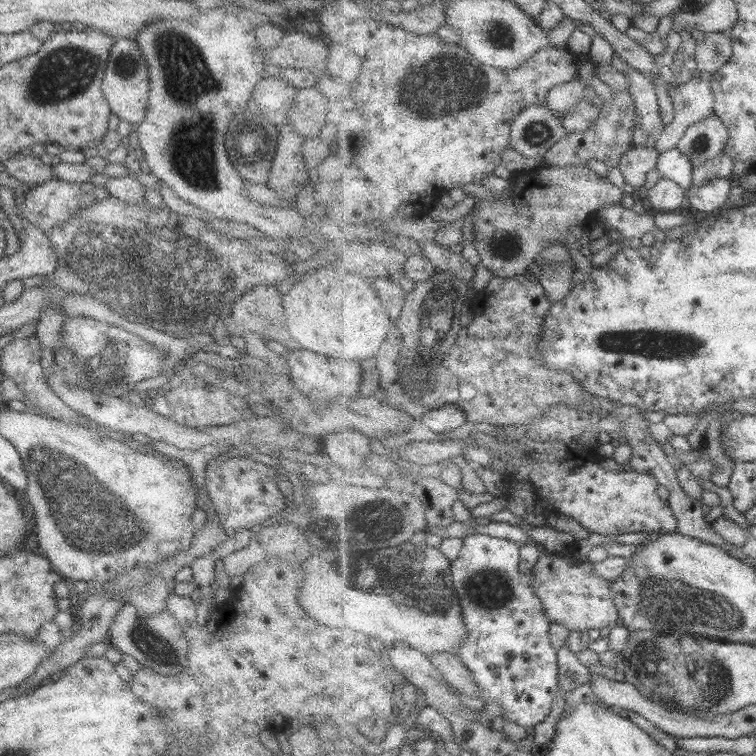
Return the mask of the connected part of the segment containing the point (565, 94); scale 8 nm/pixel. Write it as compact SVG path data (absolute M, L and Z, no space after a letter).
M576 78L572 82L561 84L550 90L548 94L548 108L555 112L569 112L576 107L582 98L598 98L592 87Z

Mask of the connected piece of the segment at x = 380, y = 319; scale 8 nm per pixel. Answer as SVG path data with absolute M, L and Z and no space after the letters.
M305 264L307 273L301 275L291 288L282 295L282 309L285 324L291 338L299 344L301 349L310 350L315 354L322 354L327 358L353 358L353 360L365 360L379 352L383 338L389 336L389 330L394 327L387 310L381 304L379 292L373 287L373 280L347 271L335 271L333 267L321 267L319 265Z

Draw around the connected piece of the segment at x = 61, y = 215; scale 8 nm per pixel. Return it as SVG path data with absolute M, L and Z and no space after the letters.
M53 178L36 185L35 188L26 193L26 196L21 196L20 198L24 199L19 199L17 203L22 207L22 211L19 211L22 213L22 217L32 220L37 228L44 231L53 226L65 224L79 209L108 196L104 186L100 188L95 187L90 182L76 183Z

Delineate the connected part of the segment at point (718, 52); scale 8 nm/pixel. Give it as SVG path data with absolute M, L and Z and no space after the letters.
M713 32L697 42L694 59L698 65L697 71L717 74L721 68L729 64L734 53L734 46L729 33Z

